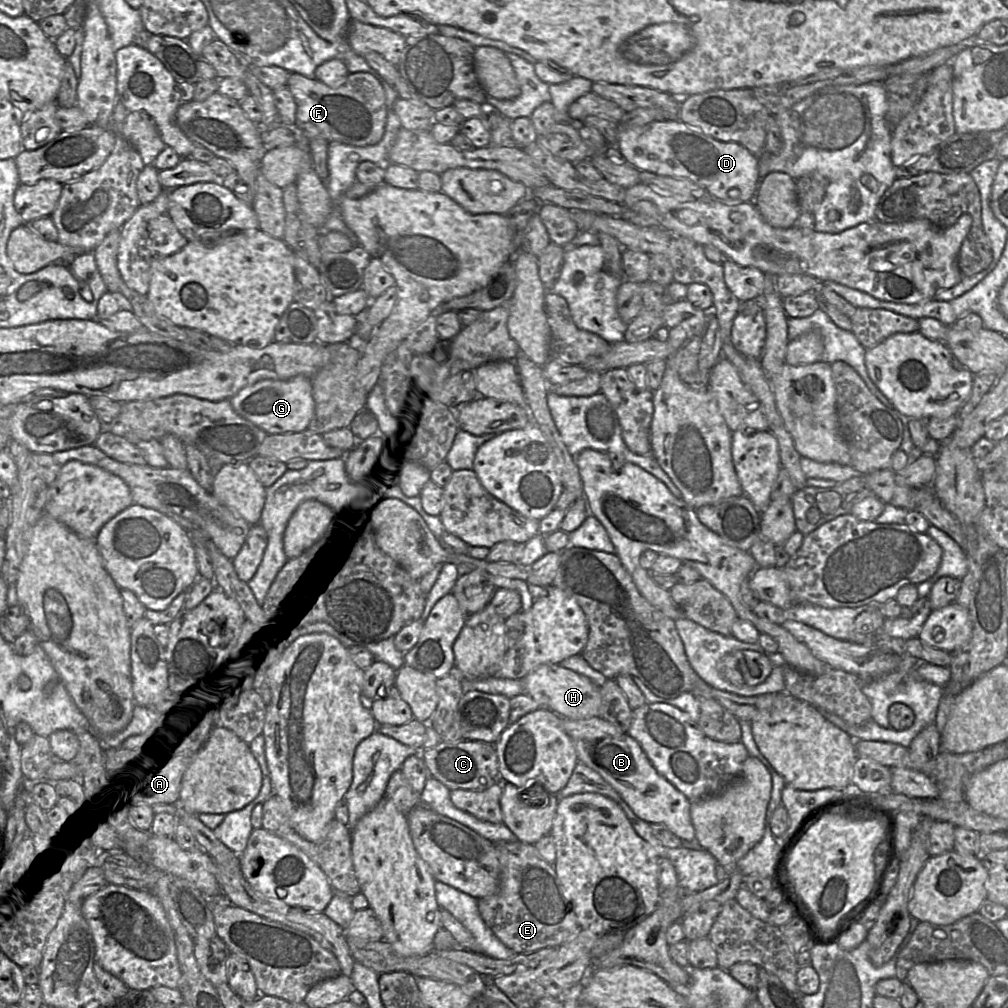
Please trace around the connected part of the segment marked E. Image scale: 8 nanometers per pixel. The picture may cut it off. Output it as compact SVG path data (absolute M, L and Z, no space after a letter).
M519 840L495 843L499 860L499 885L495 893L478 899L479 913L496 937L516 954L558 947L579 930L576 914L563 893L552 864L546 862L533 844Z

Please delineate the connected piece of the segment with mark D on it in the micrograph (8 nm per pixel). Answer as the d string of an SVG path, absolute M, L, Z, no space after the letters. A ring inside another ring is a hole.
M678 120L653 121L618 133L616 144L623 160L639 171L684 178L703 187L725 205L754 202L761 181L758 157L734 142L706 136Z

